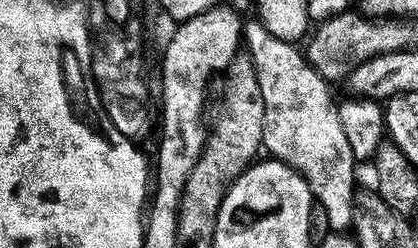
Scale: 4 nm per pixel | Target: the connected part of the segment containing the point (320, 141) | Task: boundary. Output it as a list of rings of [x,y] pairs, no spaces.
[[[259,20],[243,23],[242,42],[246,47],[248,58],[252,62],[254,72],[258,76],[258,88],[262,92],[262,146],[269,150],[271,157],[278,162],[285,162],[287,166],[297,170],[306,180],[310,188],[315,205],[324,209],[324,218],[328,221],[327,229],[332,232],[344,232],[354,222],[354,194],[352,185],[356,182],[358,163],[350,152],[350,144],[342,133],[342,124],[338,124],[336,111],[337,99],[332,99],[328,91],[329,83],[309,64],[303,53],[296,51],[297,47],[286,40],[278,40],[266,32],[266,28]]]

